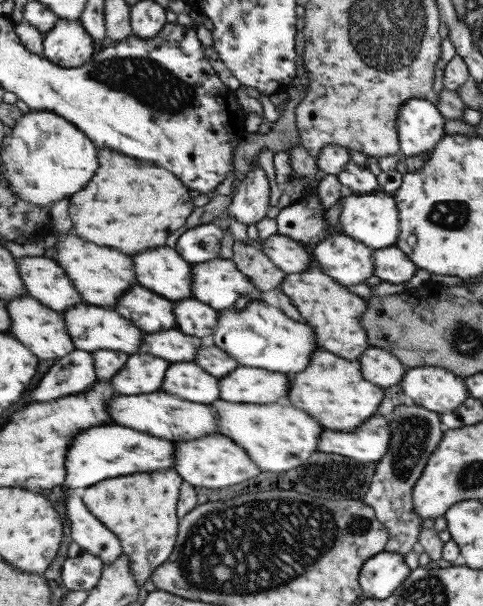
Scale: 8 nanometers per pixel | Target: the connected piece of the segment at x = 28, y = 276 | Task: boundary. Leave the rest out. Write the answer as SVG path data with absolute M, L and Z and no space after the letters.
M26 256L18 259L18 265L28 294L49 308L63 313L72 306L87 303L68 272L54 258Z

